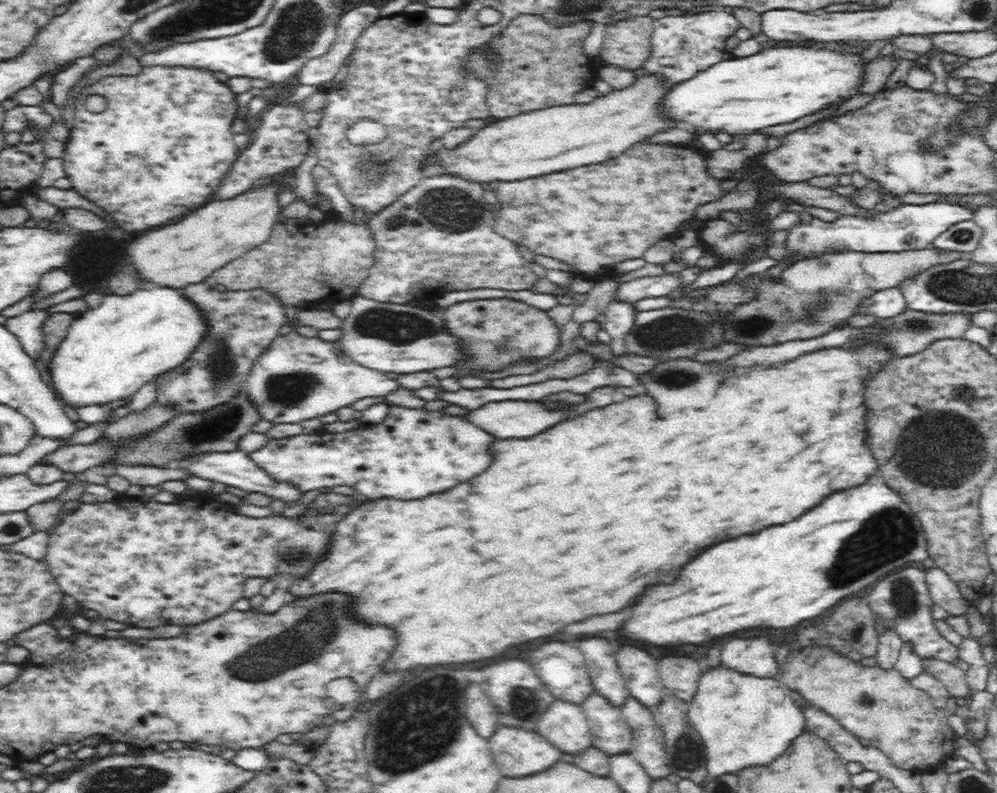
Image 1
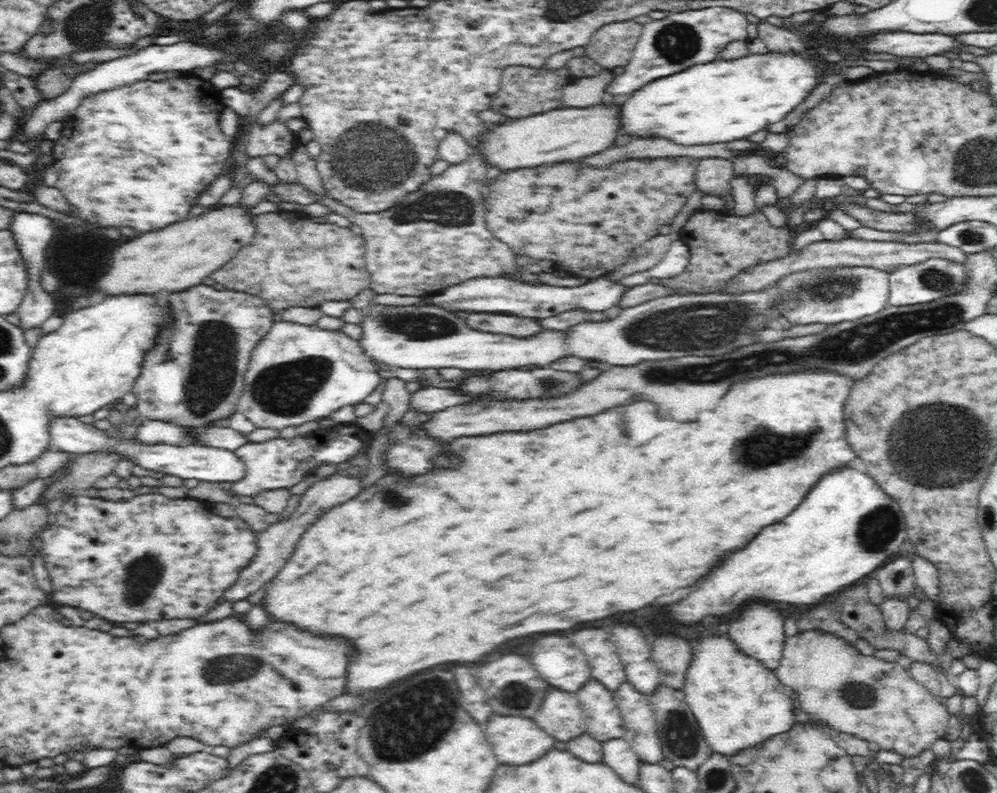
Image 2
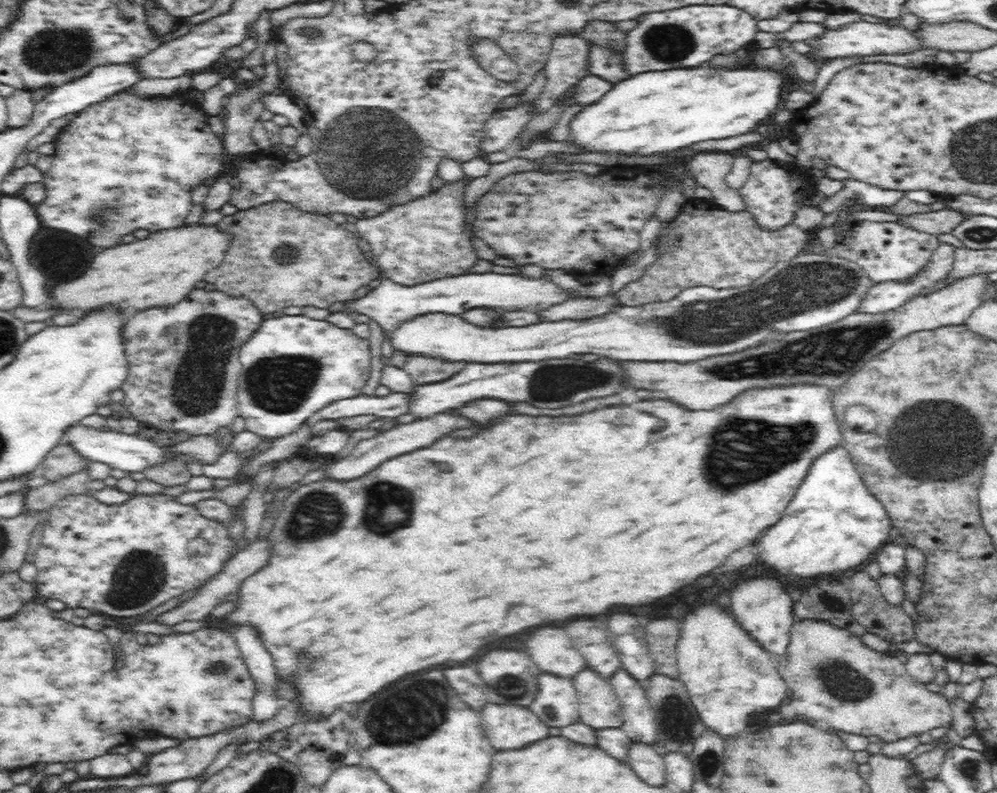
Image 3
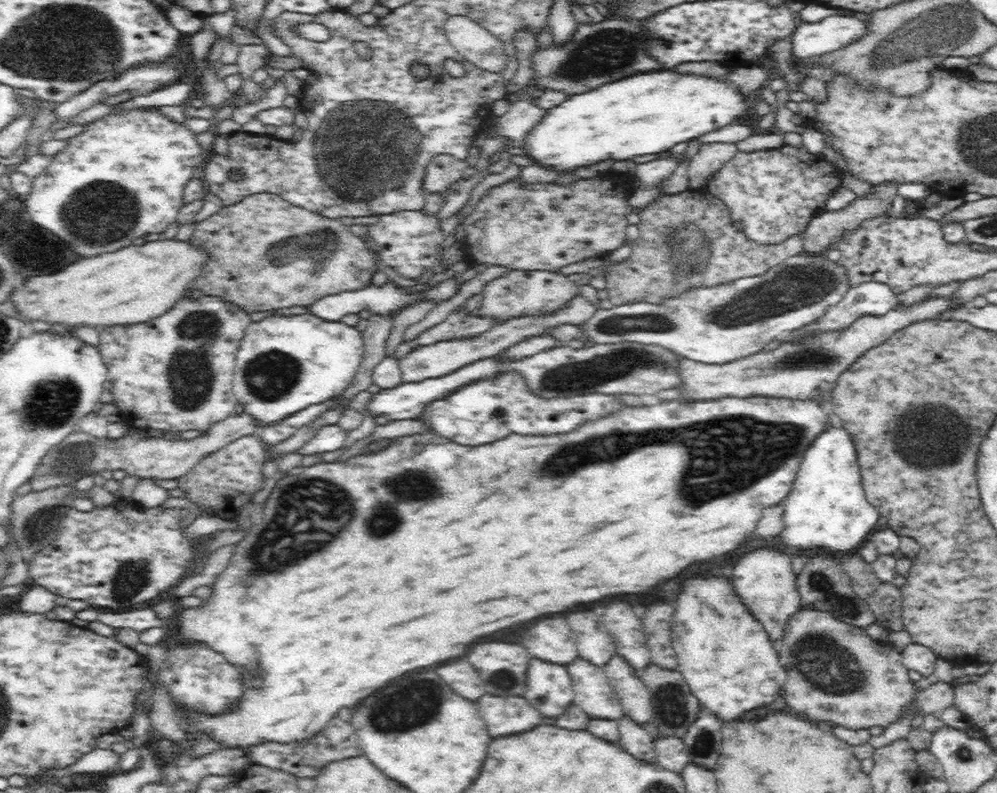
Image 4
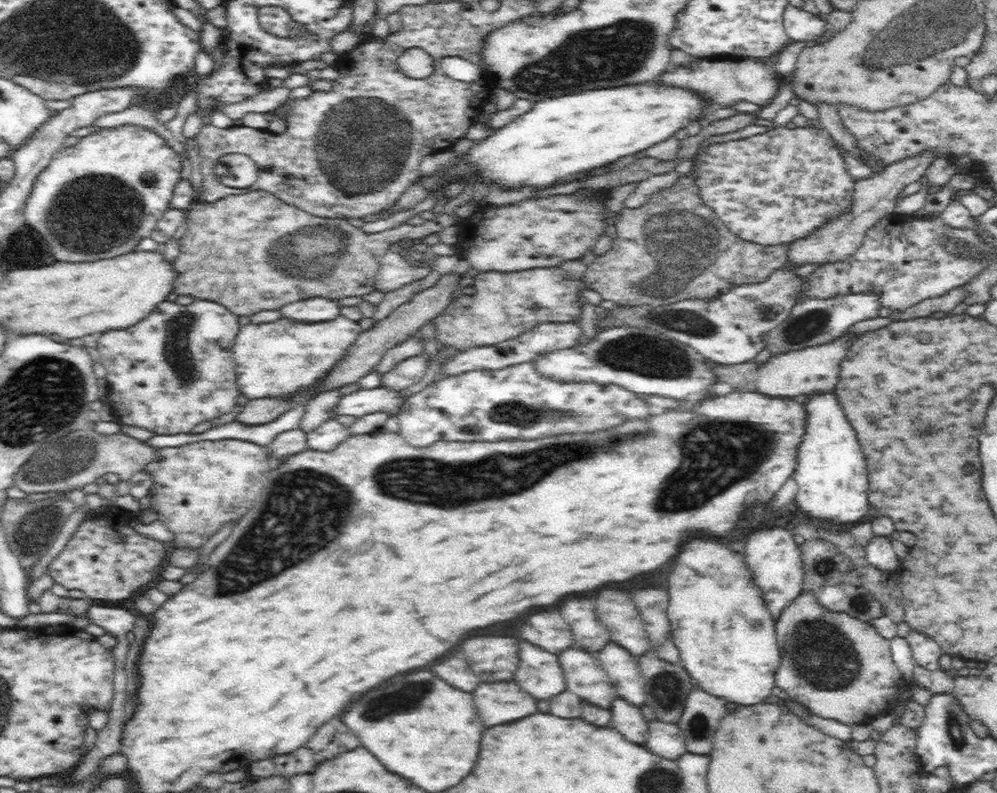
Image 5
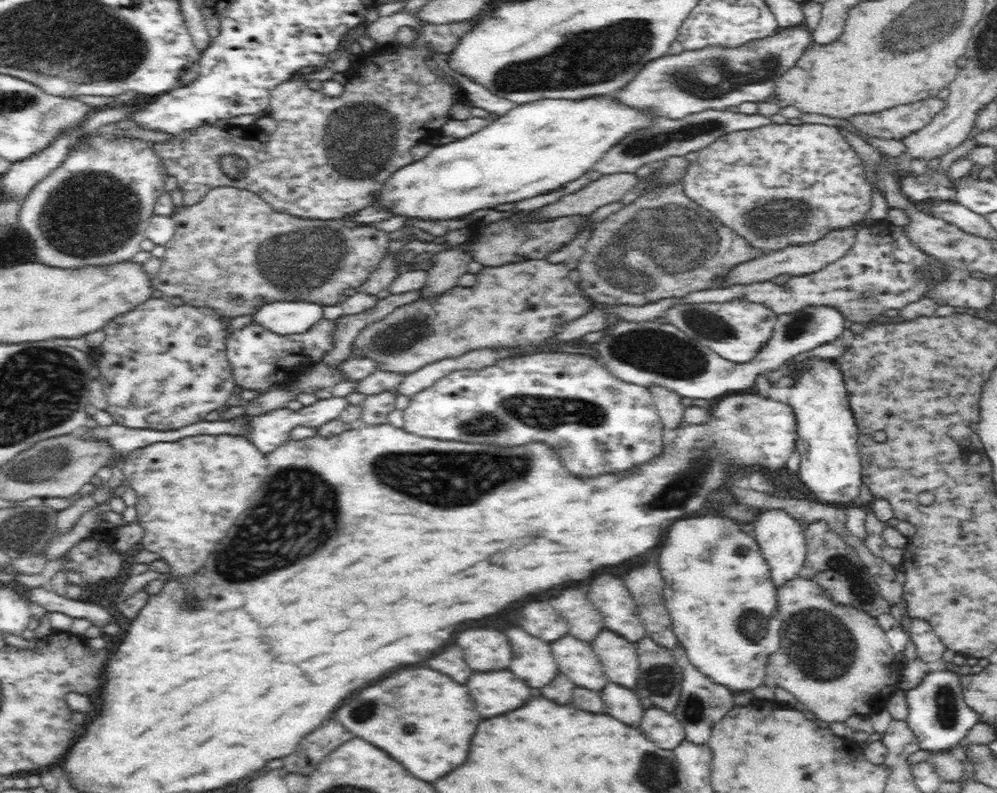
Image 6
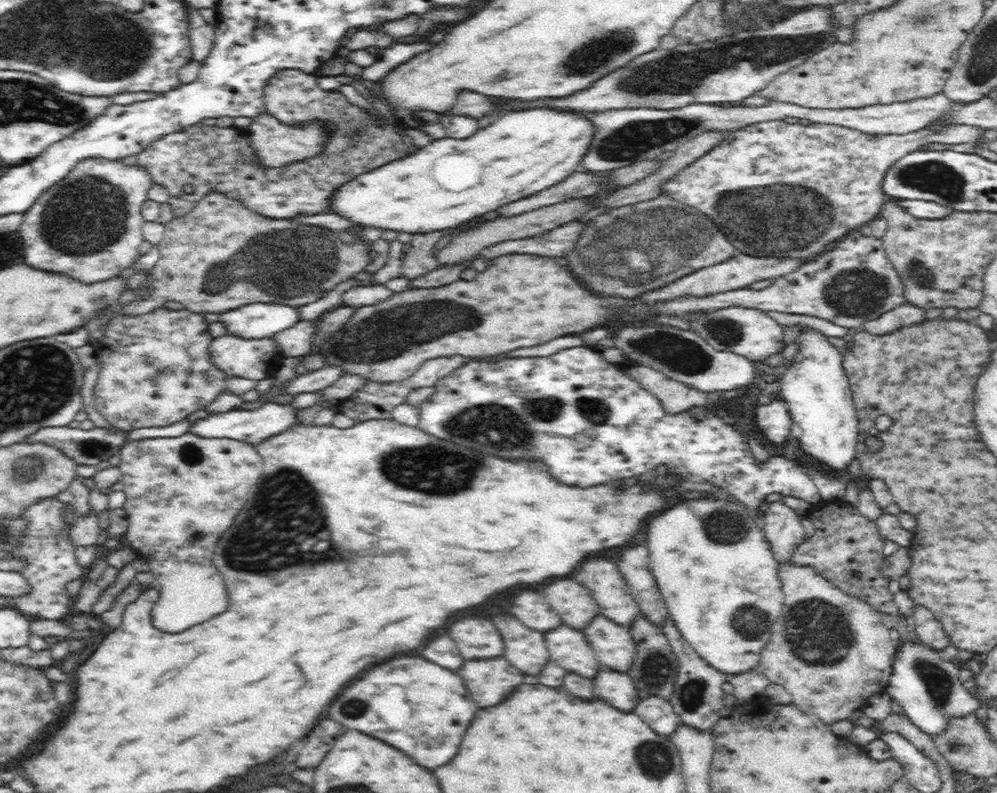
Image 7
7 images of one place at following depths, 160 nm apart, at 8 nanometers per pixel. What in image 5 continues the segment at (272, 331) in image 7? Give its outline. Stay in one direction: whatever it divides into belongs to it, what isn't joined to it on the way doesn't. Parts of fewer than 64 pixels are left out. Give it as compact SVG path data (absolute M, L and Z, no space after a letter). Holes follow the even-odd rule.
M324 298L305 299L303 302L294 302L292 305L287 305L279 309L281 316L296 321L318 322L329 321L342 314L342 306L339 300Z

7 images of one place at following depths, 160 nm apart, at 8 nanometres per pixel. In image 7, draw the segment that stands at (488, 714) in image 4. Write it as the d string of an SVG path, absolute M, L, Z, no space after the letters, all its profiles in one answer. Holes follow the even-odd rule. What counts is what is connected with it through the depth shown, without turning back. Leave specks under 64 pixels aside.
M505 659L466 662L458 672L478 708L492 708L508 698L520 684L529 681Z

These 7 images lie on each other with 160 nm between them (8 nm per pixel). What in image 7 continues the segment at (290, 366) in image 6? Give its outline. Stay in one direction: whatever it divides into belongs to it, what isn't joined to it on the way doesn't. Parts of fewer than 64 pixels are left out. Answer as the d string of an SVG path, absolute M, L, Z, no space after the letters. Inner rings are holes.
M222 335L210 344L212 361L228 378L248 378L248 380L264 380L272 378L274 370L281 365L283 354L278 350L278 341L274 337L244 338L242 335Z

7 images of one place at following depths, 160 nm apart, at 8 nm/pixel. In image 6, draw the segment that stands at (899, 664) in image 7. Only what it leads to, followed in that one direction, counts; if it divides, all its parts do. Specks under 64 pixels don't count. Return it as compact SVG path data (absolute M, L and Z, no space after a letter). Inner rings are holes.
M947 669L929 671L924 682L916 690L905 692L905 697L909 710L906 722L918 739L920 752L951 754L961 751L966 754L966 747L960 748L960 742L979 719L964 702L960 676Z

